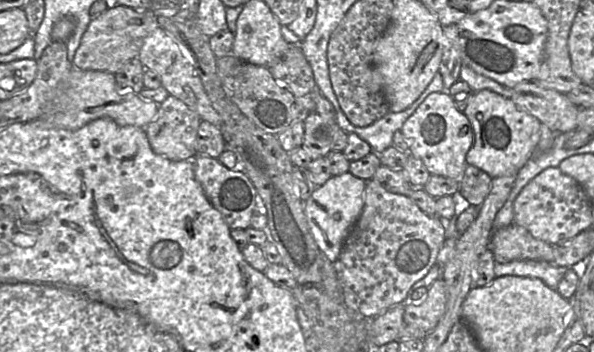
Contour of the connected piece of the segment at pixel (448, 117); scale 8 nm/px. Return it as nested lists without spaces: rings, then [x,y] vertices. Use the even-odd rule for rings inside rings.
[[[434,92],[428,95],[404,122],[401,132],[408,144],[407,152],[420,159],[431,175],[452,178],[461,183],[466,166],[466,155],[473,144],[474,135],[470,121],[463,112],[457,109],[448,92]]]

